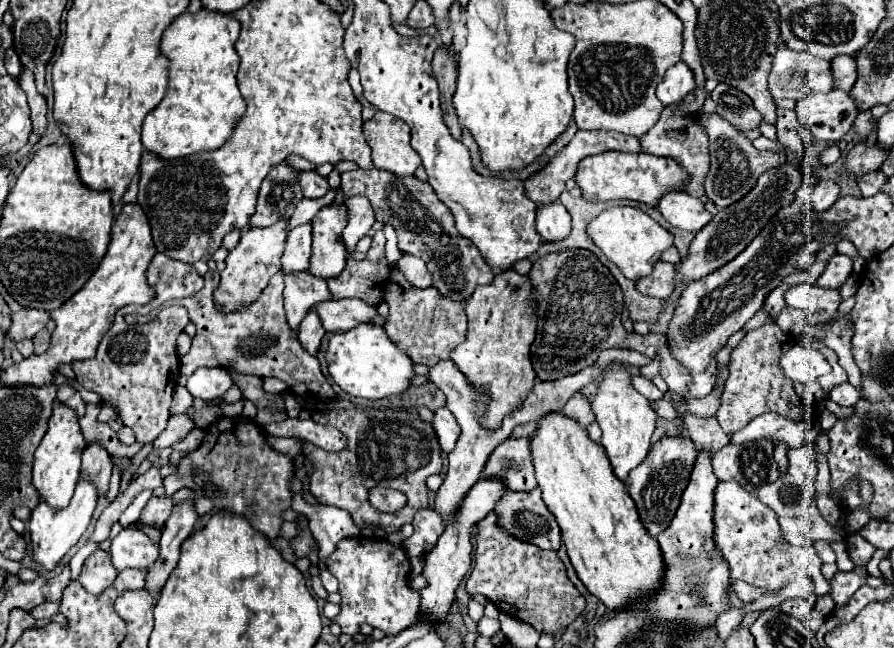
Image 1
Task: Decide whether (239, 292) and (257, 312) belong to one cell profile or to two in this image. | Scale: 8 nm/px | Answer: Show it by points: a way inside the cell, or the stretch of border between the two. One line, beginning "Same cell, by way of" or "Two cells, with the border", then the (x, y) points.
Two cells, with the border (220, 272), (220, 284), (214, 293), (214, 301), (216, 307), (223, 312), (230, 312), (242, 305), (253, 303), (267, 287), (269, 280), (276, 274)

